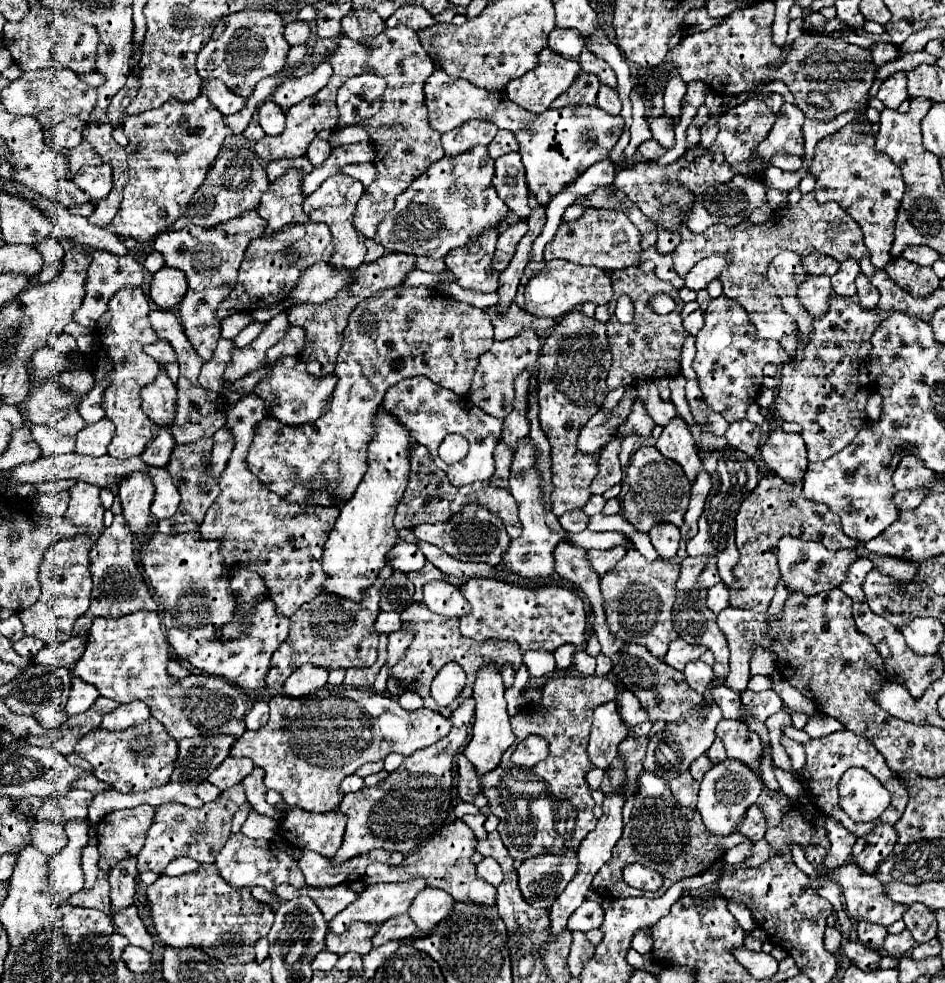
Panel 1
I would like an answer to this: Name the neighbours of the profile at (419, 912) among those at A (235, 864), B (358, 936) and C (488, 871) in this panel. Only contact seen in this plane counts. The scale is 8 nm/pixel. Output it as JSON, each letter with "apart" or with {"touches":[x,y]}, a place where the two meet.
{"A":"apart","B":"apart","C":"apart"}

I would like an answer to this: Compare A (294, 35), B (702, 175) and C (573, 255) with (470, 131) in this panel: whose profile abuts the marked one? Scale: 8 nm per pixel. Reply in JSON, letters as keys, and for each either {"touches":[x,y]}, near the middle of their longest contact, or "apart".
{"A":"apart","B":"apart","C":"apart"}

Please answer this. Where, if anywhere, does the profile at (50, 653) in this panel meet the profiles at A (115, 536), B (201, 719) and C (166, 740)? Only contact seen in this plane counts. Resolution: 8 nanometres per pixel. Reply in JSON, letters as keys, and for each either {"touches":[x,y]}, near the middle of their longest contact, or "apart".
{"A":{"touches":[79,635]},"B":{"touches":[83,652]},"C":"apart"}

